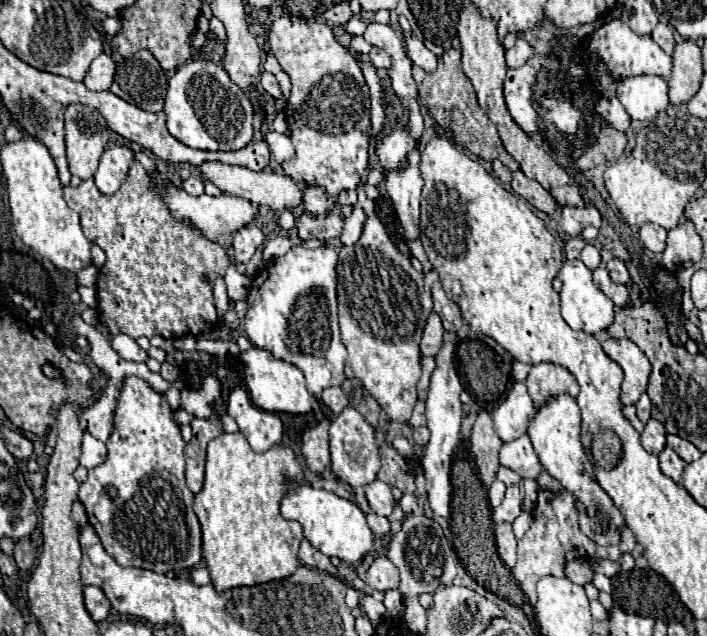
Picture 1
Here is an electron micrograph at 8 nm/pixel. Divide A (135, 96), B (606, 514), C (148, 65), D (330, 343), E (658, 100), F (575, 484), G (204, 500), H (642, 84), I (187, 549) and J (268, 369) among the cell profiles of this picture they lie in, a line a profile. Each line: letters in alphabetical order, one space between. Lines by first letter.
A C
B F
D
E H
G
I
J

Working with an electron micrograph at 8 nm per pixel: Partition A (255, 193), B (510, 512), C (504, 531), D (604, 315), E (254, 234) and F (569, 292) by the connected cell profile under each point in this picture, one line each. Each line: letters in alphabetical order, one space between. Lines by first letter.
A
B
C
D F
E

